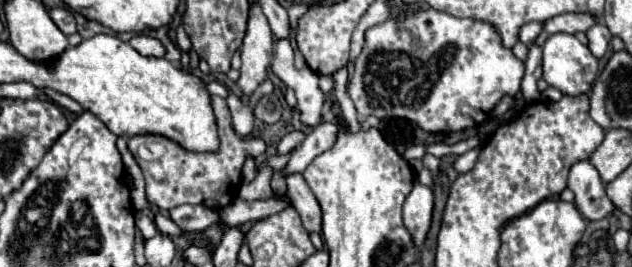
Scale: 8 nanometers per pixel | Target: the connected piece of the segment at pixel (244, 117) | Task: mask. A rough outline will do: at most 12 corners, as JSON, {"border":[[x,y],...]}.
{"border":[[271,80],[245,100],[227,96],[233,126],[239,136],[253,130],[253,106],[263,94],[275,90]]}

